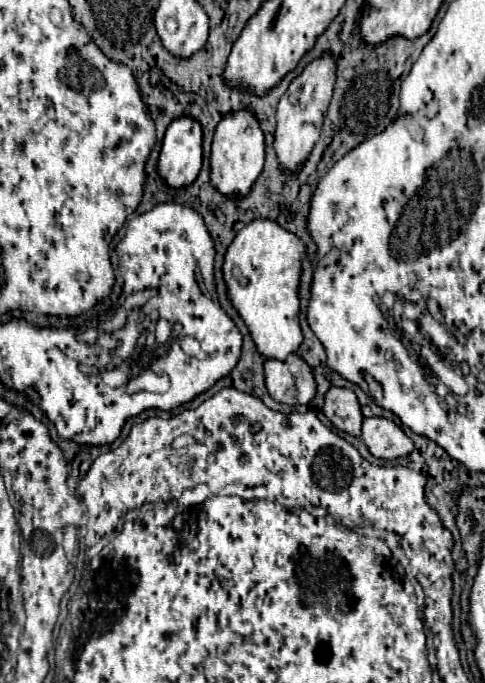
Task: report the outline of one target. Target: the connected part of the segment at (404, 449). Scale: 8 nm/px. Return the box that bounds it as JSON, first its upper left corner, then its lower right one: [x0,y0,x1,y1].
[362,418,414,460]

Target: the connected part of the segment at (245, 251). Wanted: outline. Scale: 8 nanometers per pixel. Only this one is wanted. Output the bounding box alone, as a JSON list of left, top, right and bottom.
[222,220,304,360]

